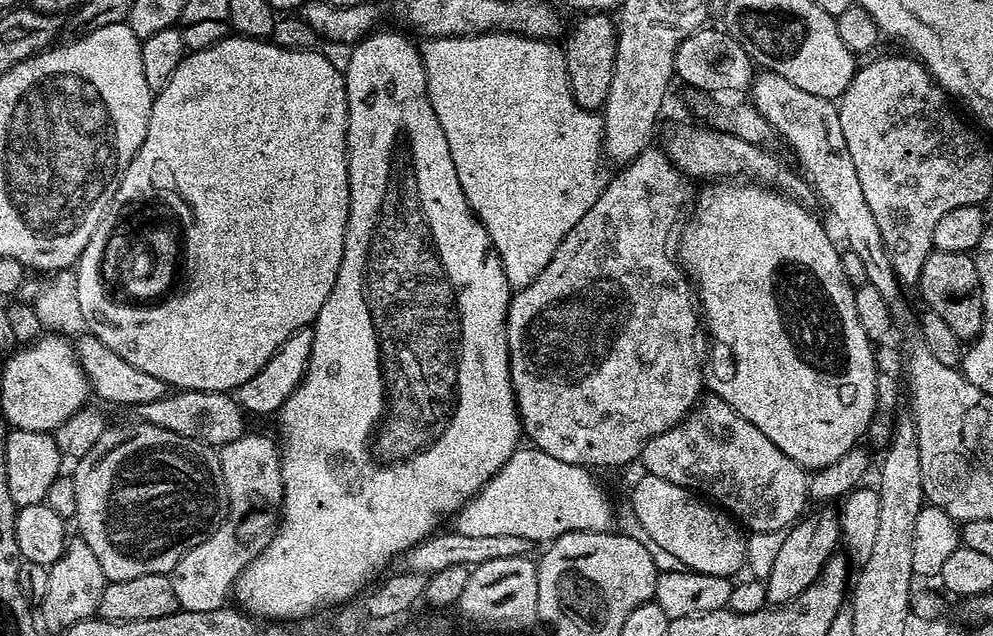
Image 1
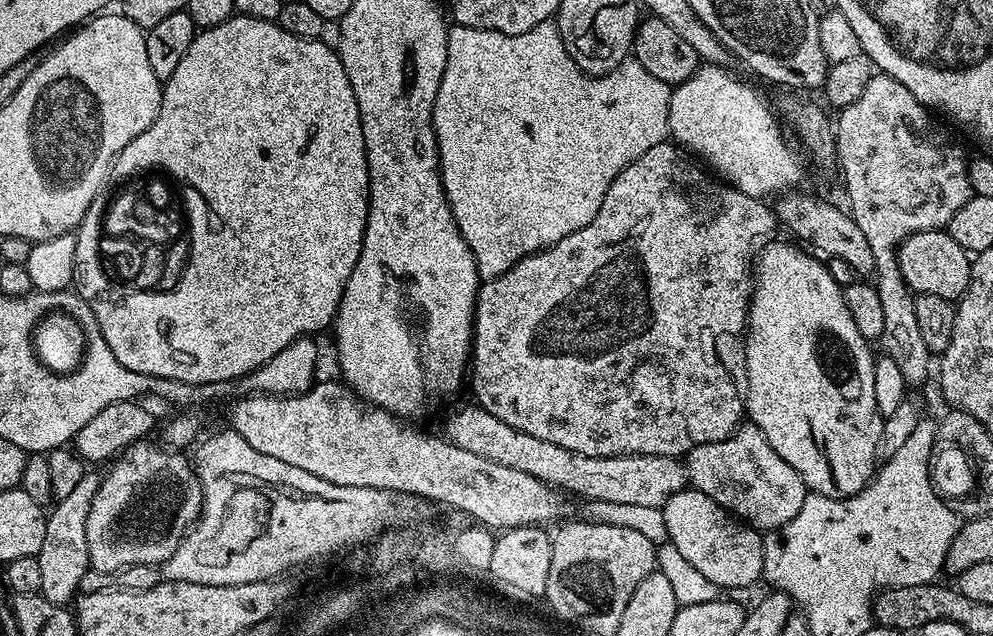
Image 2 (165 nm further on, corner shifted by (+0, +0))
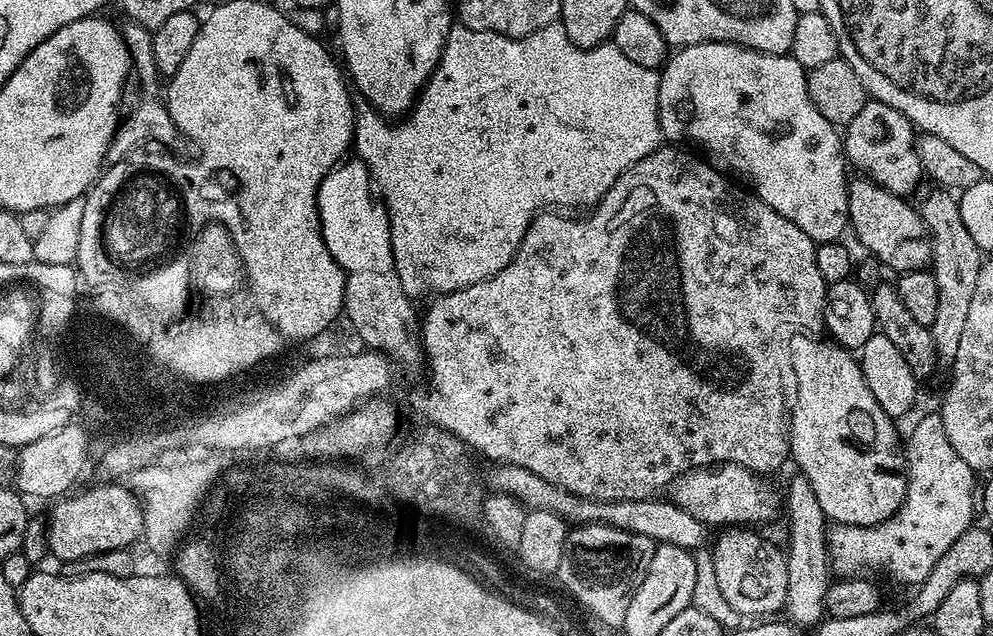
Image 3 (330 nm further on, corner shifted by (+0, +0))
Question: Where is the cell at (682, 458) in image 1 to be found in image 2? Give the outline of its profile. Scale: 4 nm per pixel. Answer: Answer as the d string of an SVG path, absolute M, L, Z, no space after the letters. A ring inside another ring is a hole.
M741 423L724 440L703 444L689 452L686 471L688 484L695 491L714 498L726 511L761 533L786 526L802 510L806 489L802 478L798 478L798 470L778 455L778 450L766 442L766 434L754 423Z

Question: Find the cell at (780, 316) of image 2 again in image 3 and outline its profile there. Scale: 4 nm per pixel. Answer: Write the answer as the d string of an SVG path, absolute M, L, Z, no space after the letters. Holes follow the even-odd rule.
M796 336L792 340L792 372L796 375L796 405L790 408L790 423L788 424L788 446L791 463L796 463L799 475L805 476L818 497L818 506L822 506L825 517L832 524L849 524L850 526L875 526L889 520L902 506L904 495L908 489L908 474L906 471L906 452L902 447L902 436L896 433L893 417L885 414L882 406L874 402L874 394L870 394L870 386L866 386L866 378L860 369L860 361L849 349L841 348L831 339L811 340L808 336Z

